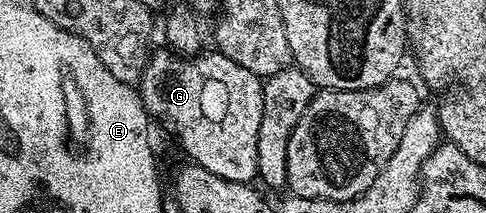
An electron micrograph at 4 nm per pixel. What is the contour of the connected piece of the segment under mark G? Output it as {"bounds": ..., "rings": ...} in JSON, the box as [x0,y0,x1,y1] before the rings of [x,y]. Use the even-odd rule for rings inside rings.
{"bounds":[139,50,262,184],"rings":[[[216,50],[202,51],[186,59],[186,64],[180,64],[172,51],[164,51],[154,51],[141,73],[139,91],[146,112],[173,128],[182,150],[189,155],[186,157],[203,170],[240,184],[256,181],[262,77]]]}

